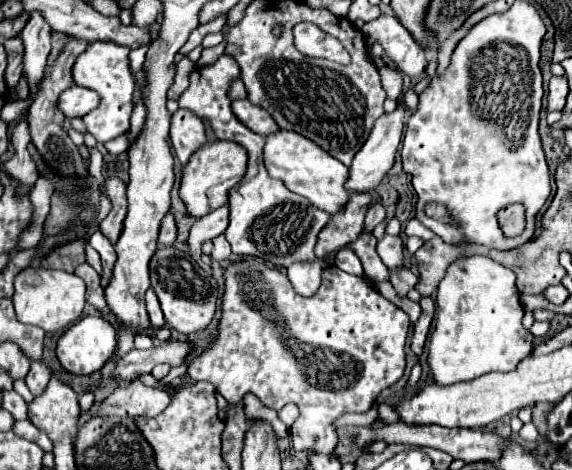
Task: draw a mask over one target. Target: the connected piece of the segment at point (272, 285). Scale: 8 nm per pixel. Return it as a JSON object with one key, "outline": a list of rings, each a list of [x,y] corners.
{"outline":[[[248,257],[242,261],[230,261],[224,267],[224,297],[222,297],[222,317],[218,321],[218,331],[216,337],[212,339],[212,343],[200,353],[196,355],[190,363],[188,363],[188,377],[192,381],[208,381],[216,387],[216,391],[228,401],[228,405],[238,405],[242,403],[246,393],[254,393],[266,407],[280,411],[286,403],[296,403],[300,409],[300,417],[296,419],[296,423],[292,425],[292,441],[294,441],[294,449],[296,451],[318,451],[318,453],[332,453],[336,449],[336,431],[332,429],[332,421],[336,417],[340,417],[342,413],[366,413],[372,409],[374,399],[380,395],[382,389],[394,385],[400,377],[404,375],[406,367],[406,355],[404,346],[410,329],[410,319],[402,309],[398,309],[396,305],[392,305],[388,299],[384,299],[364,277],[356,277],[356,275],[348,275],[344,271],[340,271],[338,267],[326,267],[322,273],[322,285],[316,291],[314,297],[306,299],[294,293],[288,277],[284,275],[282,269],[278,267],[268,267],[262,259],[258,257]]]}

